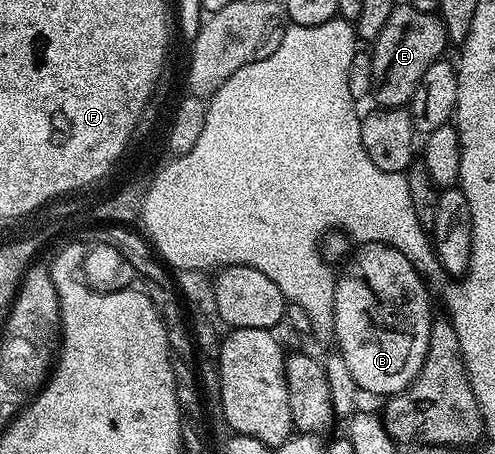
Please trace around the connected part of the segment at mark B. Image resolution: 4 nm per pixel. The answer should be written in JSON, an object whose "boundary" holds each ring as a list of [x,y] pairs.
{"boundary":[[[365,243],[357,246],[355,250],[351,252],[350,258],[343,266],[344,265],[344,272],[341,270],[336,280],[336,292],[334,293],[334,342],[340,346],[337,347],[338,353],[350,373],[350,377],[354,377],[354,381],[360,386],[361,392],[368,394],[369,391],[372,395],[391,397],[398,394],[400,391],[404,391],[411,385],[416,374],[422,369],[423,361],[426,360],[427,346],[430,345],[434,313],[432,313],[432,303],[428,300],[428,291],[424,288],[425,280],[422,278],[420,272],[414,269],[414,265],[410,261],[406,261],[406,257],[402,253],[398,253],[398,249],[388,247],[384,243]]]}

